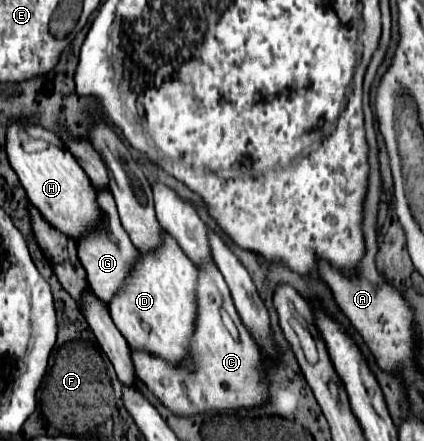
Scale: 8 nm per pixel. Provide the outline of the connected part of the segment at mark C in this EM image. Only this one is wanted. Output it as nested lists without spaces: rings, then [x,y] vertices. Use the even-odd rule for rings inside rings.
[[[211,263],[199,271],[199,315],[193,335],[193,359],[193,367],[185,371],[175,365],[165,365],[165,361],[157,361],[157,357],[149,357],[147,353],[133,351],[137,377],[177,417],[193,417],[205,411],[253,409],[271,401],[267,371],[259,347],[241,323],[223,275]],[[225,315],[237,329],[235,337]]]

